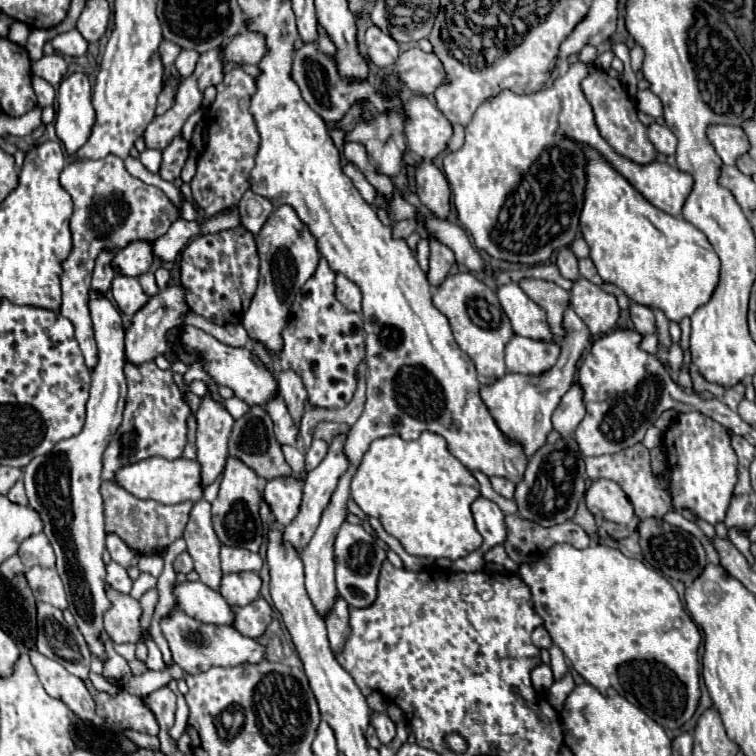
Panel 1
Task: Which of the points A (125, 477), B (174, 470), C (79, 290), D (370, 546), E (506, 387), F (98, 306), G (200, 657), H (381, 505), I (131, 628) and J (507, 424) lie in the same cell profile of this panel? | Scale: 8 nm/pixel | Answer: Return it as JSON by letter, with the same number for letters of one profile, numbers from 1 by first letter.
{"A":1,"B":1,"C":2,"D":3,"E":4,"F":5,"G":6,"H":7,"I":8,"J":4}

